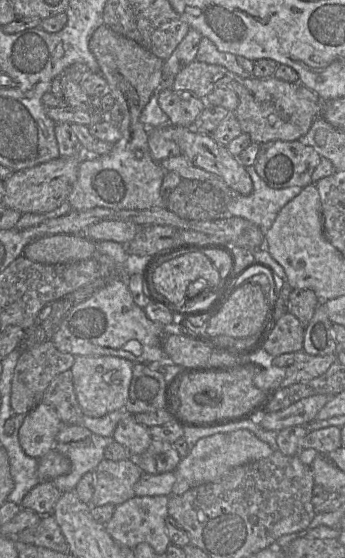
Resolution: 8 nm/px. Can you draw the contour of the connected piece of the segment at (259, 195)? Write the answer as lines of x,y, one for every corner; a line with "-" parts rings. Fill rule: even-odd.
245,166
249,173
252,182
253,190
249,195
243,195
238,193
229,199
227,209
230,215
242,217
248,219
257,224
262,230
264,230
264,241
266,237
266,231
272,226
280,210
294,197
296,197
304,187
291,186
286,188
275,189
269,186
258,174
255,166

